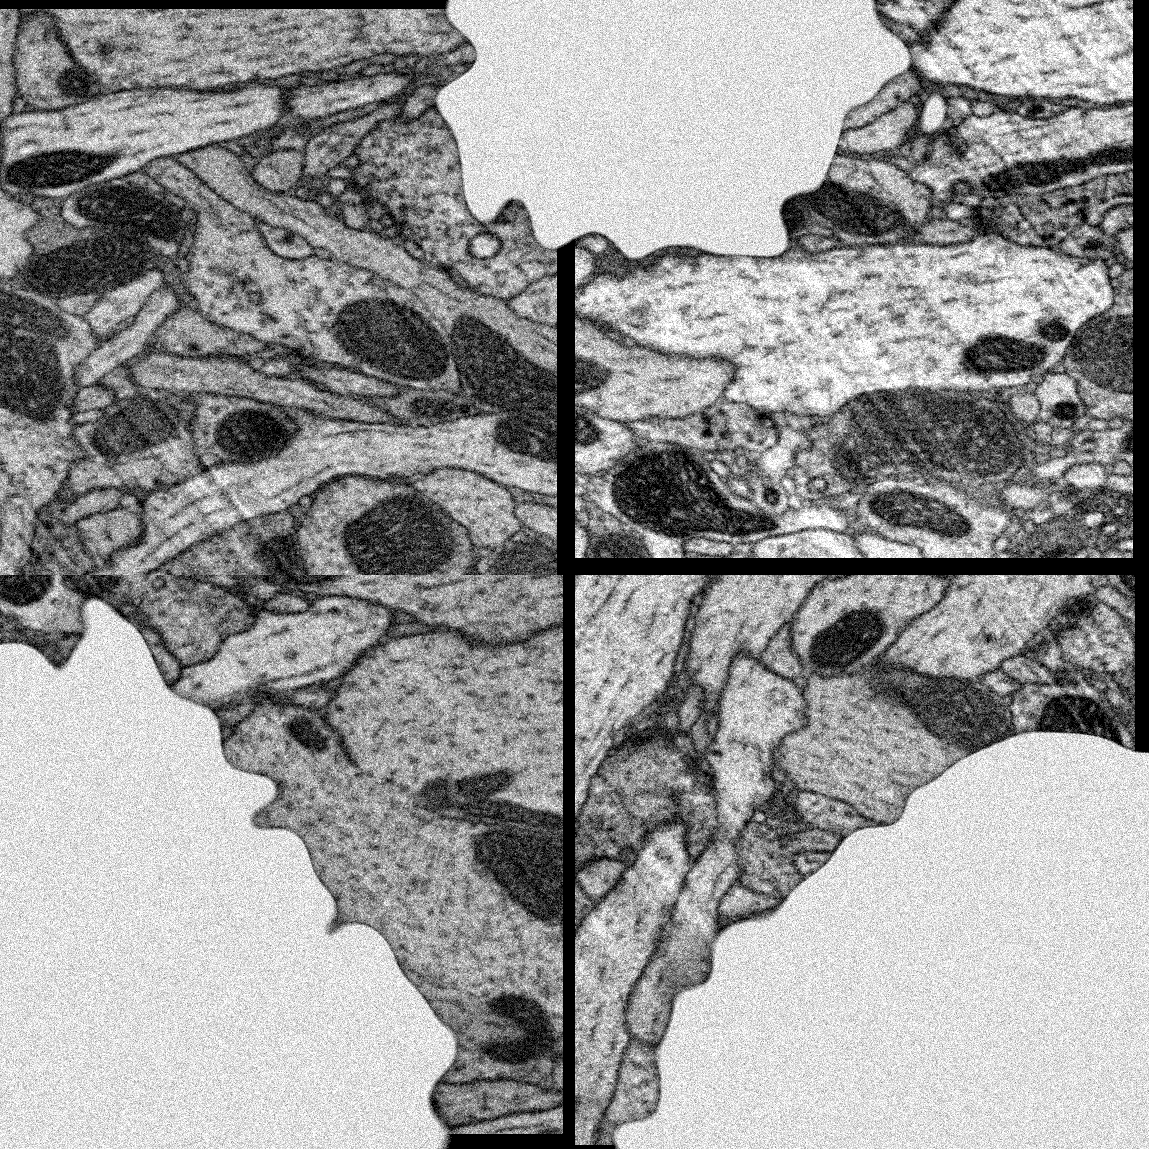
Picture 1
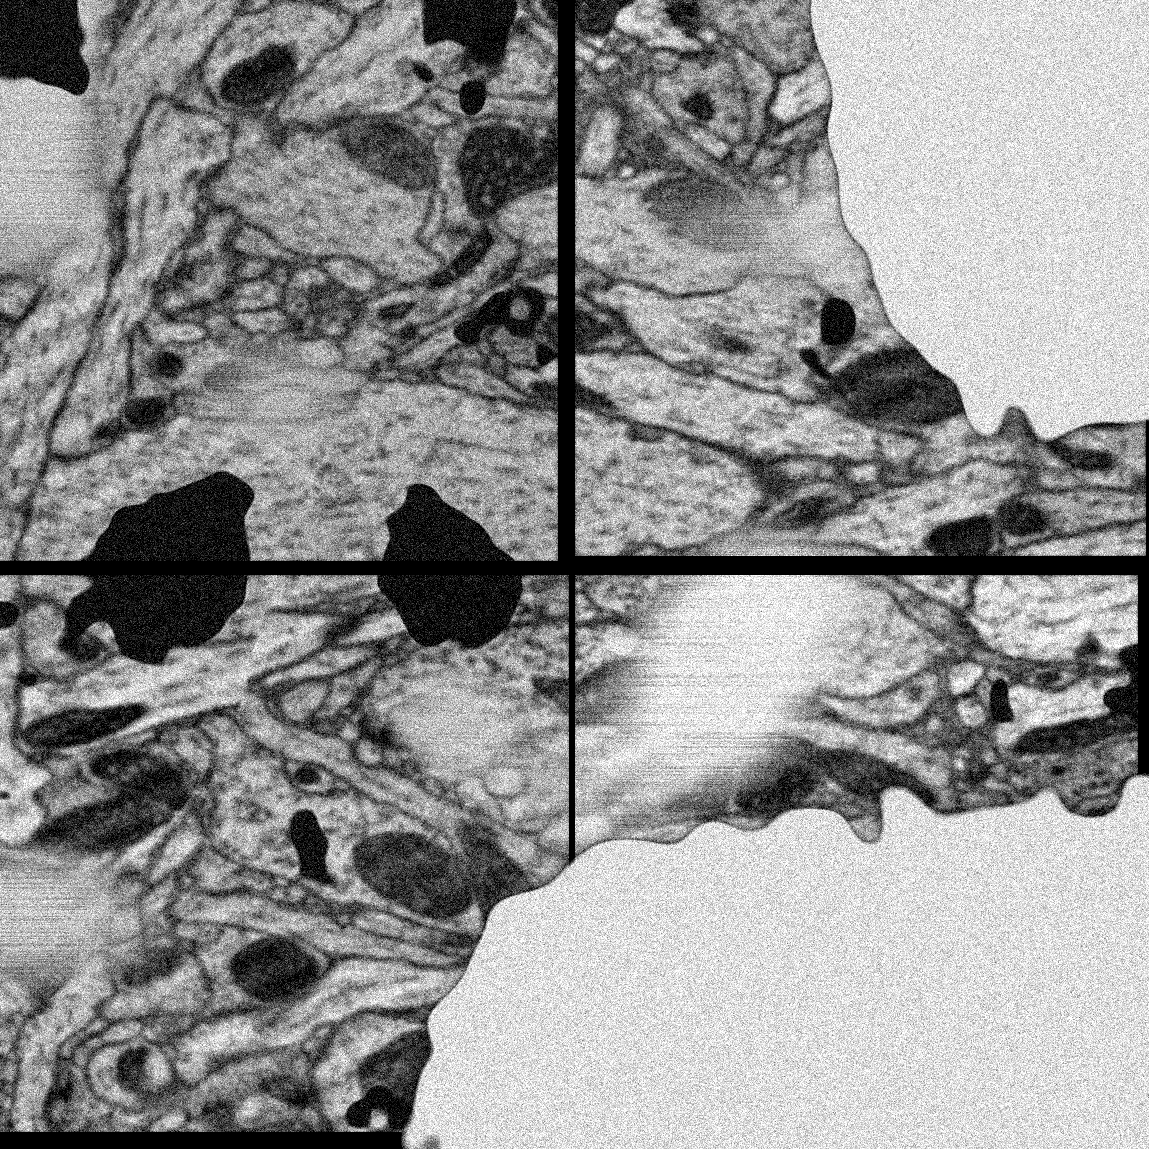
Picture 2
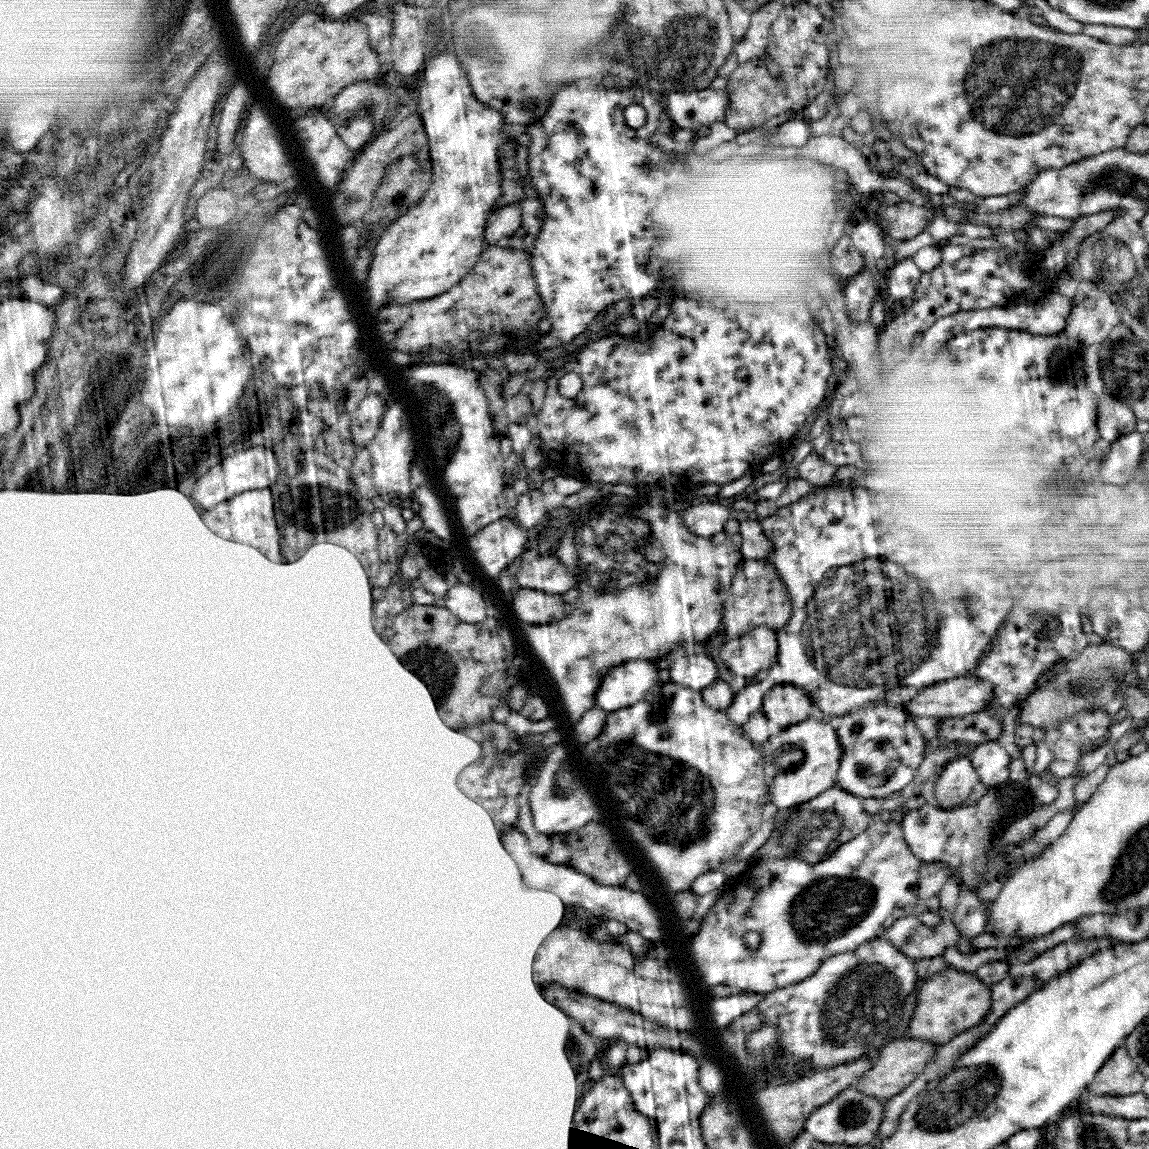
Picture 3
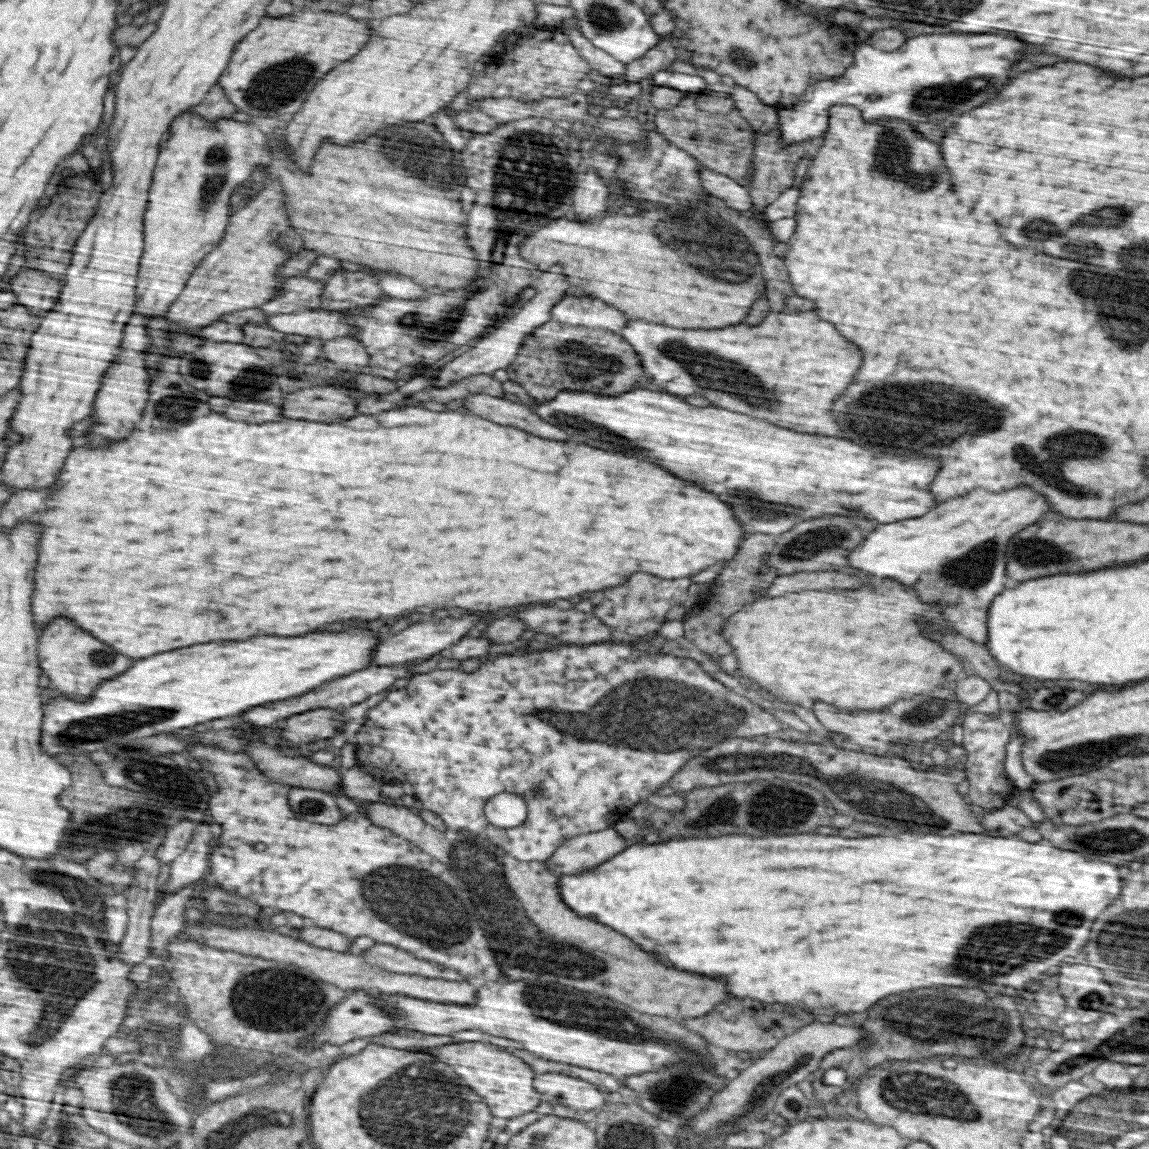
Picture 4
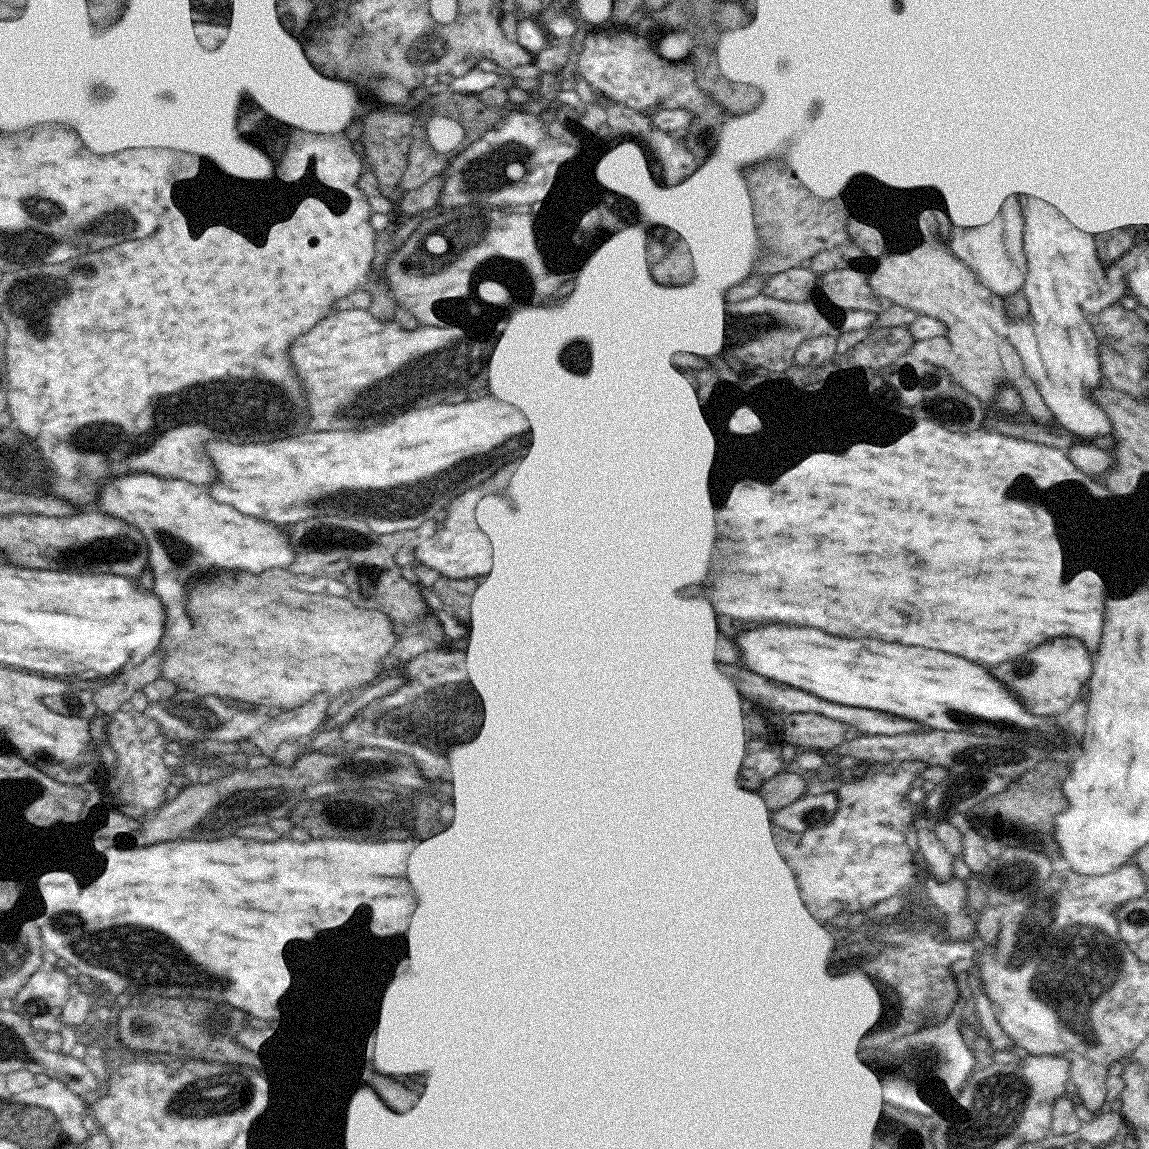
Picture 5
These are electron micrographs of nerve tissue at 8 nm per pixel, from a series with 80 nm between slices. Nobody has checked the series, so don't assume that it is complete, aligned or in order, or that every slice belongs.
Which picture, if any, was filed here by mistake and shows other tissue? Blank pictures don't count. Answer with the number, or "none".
3

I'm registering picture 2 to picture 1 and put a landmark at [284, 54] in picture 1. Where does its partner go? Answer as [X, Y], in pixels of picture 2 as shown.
[303, 590]

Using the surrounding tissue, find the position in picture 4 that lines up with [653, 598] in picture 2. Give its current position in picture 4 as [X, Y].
[658, 620]

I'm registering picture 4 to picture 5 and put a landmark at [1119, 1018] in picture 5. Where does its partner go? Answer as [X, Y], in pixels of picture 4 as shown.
[13, 1012]

